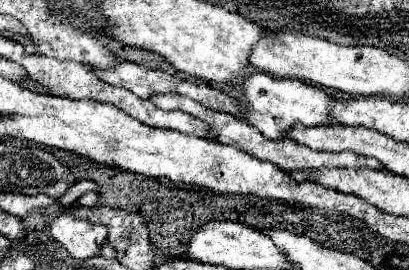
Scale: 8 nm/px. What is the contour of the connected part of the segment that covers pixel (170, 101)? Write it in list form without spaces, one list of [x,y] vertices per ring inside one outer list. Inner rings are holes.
[[[161,94],[161,96],[153,96],[151,98],[153,104],[157,104],[161,110],[183,110],[191,116],[197,116],[201,118],[203,122],[207,122],[215,132],[217,132],[217,142],[219,144],[225,144],[225,146],[235,146],[263,162],[271,162],[279,168],[283,168],[285,172],[303,172],[303,170],[317,170],[317,168],[371,168],[371,170],[383,170],[383,166],[373,160],[373,158],[365,158],[365,156],[357,156],[353,152],[315,152],[311,148],[303,148],[303,144],[295,144],[293,140],[267,140],[257,128],[251,128],[247,124],[245,118],[241,116],[233,116],[233,114],[227,114],[227,112],[215,112],[215,110],[209,110],[205,108],[203,104],[191,100],[191,98],[185,98],[185,96],[179,96],[179,94]]]

